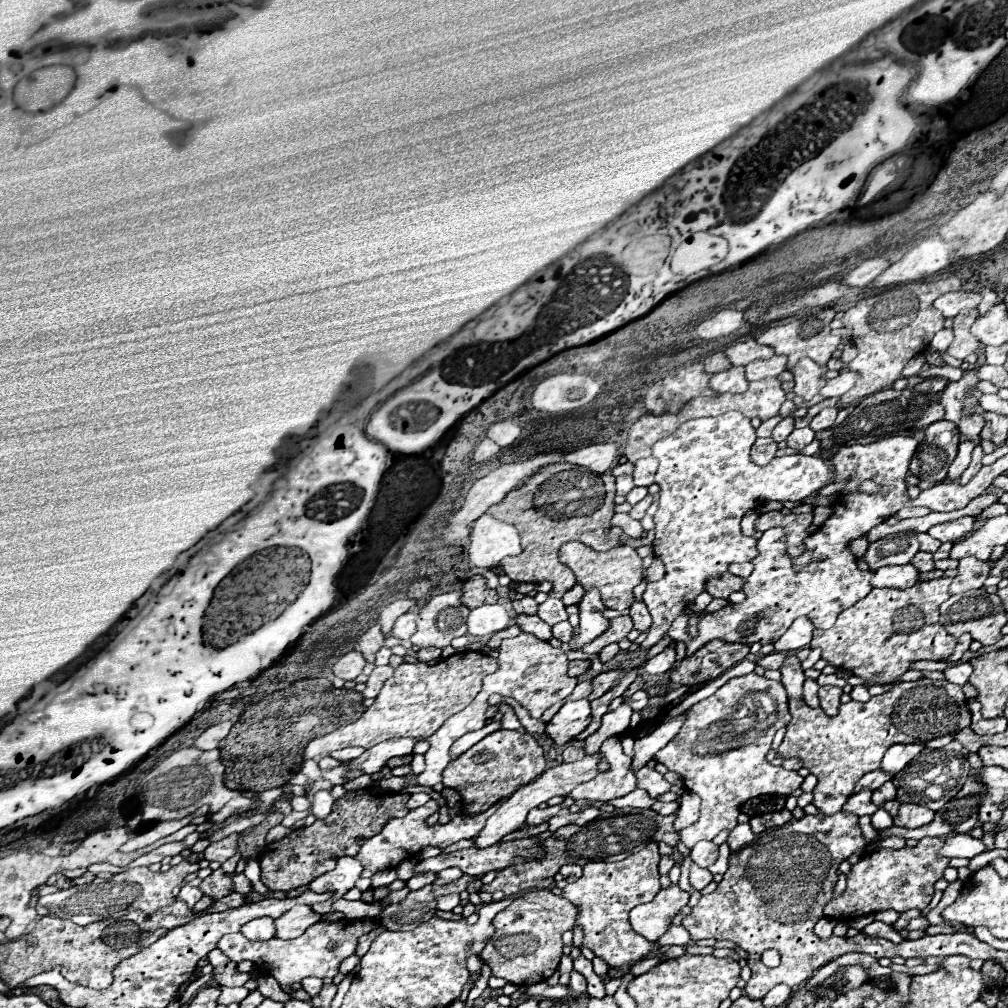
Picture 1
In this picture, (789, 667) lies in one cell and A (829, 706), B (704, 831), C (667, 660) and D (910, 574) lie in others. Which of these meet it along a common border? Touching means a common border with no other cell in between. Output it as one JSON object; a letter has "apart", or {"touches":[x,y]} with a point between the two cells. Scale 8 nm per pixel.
{"A":"apart","B":{"touches":[785,689]},"C":"apart","D":"apart"}

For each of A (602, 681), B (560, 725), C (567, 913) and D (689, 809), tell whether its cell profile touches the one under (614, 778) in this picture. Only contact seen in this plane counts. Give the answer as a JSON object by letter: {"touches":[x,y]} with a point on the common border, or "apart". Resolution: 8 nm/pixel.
{"A":"apart","B":"apart","C":"apart","D":"apart"}

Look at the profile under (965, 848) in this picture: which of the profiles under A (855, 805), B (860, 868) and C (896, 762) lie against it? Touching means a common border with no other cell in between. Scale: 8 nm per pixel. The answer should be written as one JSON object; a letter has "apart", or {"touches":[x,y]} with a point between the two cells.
{"A":"apart","B":{"touches":[941,848]},"C":"apart"}

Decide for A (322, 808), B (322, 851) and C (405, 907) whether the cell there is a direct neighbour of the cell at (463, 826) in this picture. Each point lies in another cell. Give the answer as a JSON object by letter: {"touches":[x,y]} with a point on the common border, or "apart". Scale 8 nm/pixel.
{"A":"apart","B":{"touches":[380,831]},"C":"apart"}

